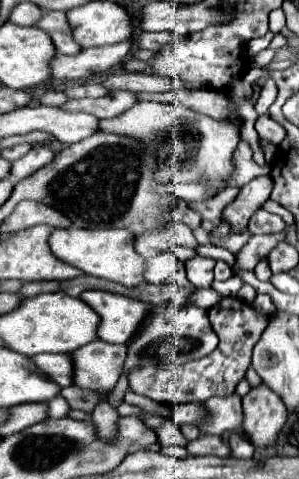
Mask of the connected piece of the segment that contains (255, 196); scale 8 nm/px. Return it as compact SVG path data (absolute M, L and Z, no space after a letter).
M269 175L254 178L240 189L237 198L229 206L225 206L225 210L221 212L221 220L229 220L229 224L237 228L237 234L247 230L251 214L269 199L272 189L273 181Z

